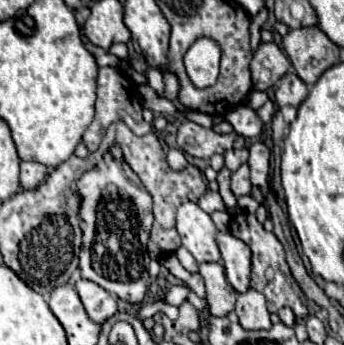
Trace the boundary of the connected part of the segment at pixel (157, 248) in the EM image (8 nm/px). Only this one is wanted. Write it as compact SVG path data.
M113 122L107 128L107 134L105 134L103 144L101 144L101 152L107 152L113 142L117 142L121 146L125 160L129 162L129 166L135 170L135 174L141 178L141 182L145 184L145 188L153 196L155 224L153 224L153 238L149 238L149 254L151 254L151 258L159 260L165 254L173 254L181 246L179 234L175 230L175 210L177 210L179 204L183 204L187 200L199 202L201 194L205 194L207 182L203 182L201 170L197 166L193 166L193 164L187 164L187 168L183 168L183 170L173 170L167 164L165 152L161 148L161 142L153 132L147 134L147 136L135 136L127 128L127 124L123 124L123 122Z

